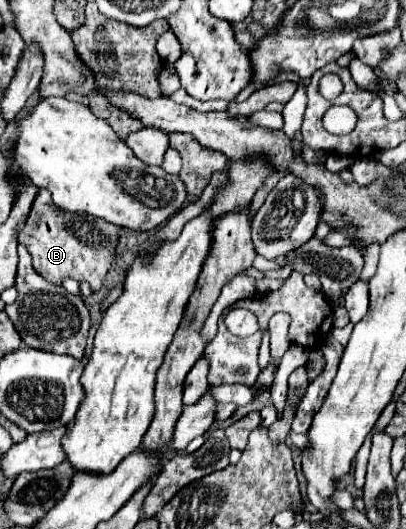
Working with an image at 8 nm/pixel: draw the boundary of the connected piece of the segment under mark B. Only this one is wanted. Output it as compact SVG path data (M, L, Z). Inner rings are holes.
M39 190L33 200L33 208L27 216L25 228L19 232L19 244L23 244L33 256L33 268L49 282L59 284L65 278L87 282L93 292L101 290L109 268L115 262L115 246L119 242L119 226L107 224L95 216L71 214L57 208L49 190Z

